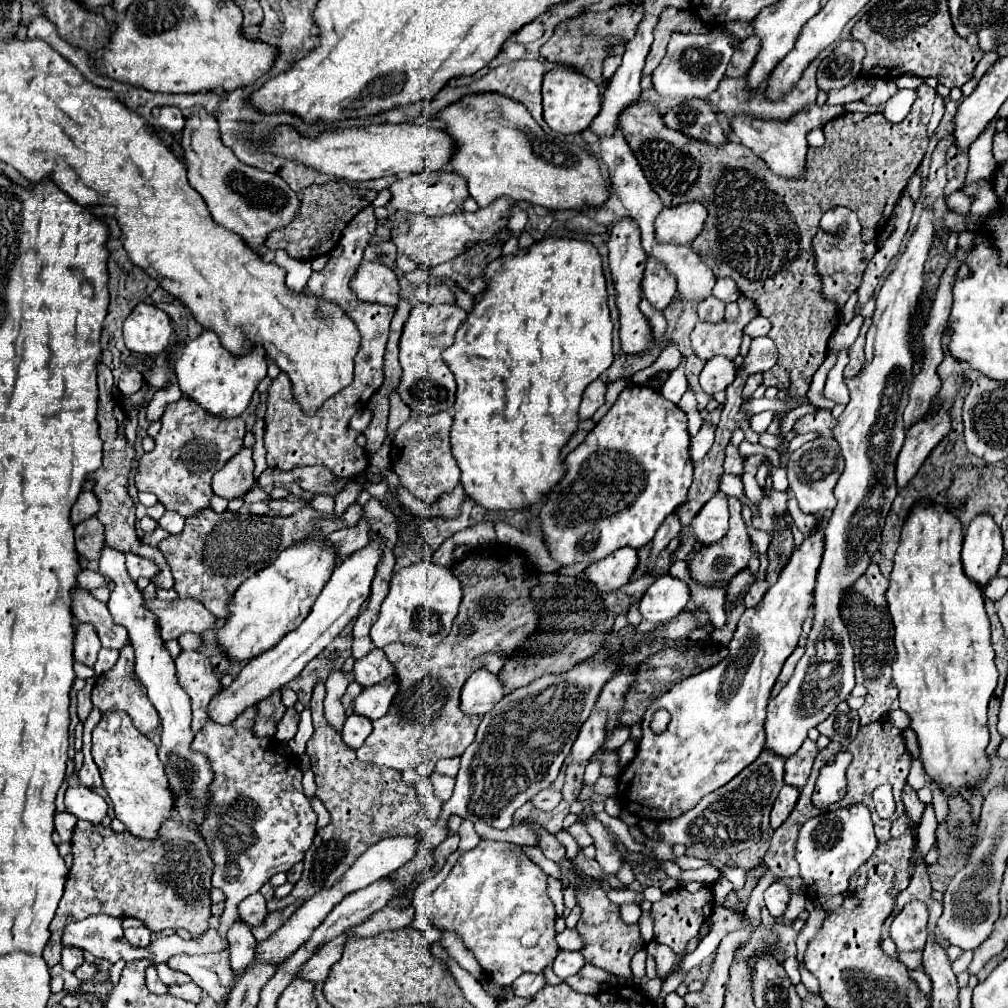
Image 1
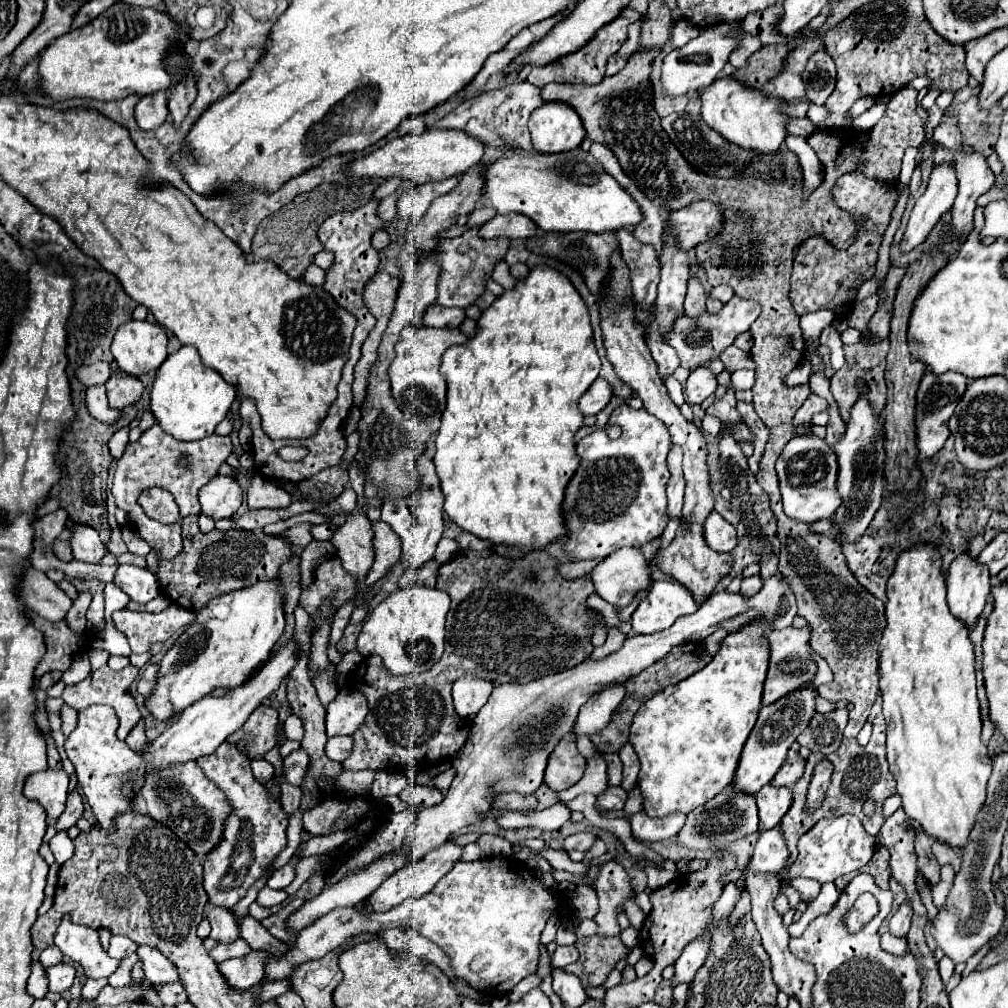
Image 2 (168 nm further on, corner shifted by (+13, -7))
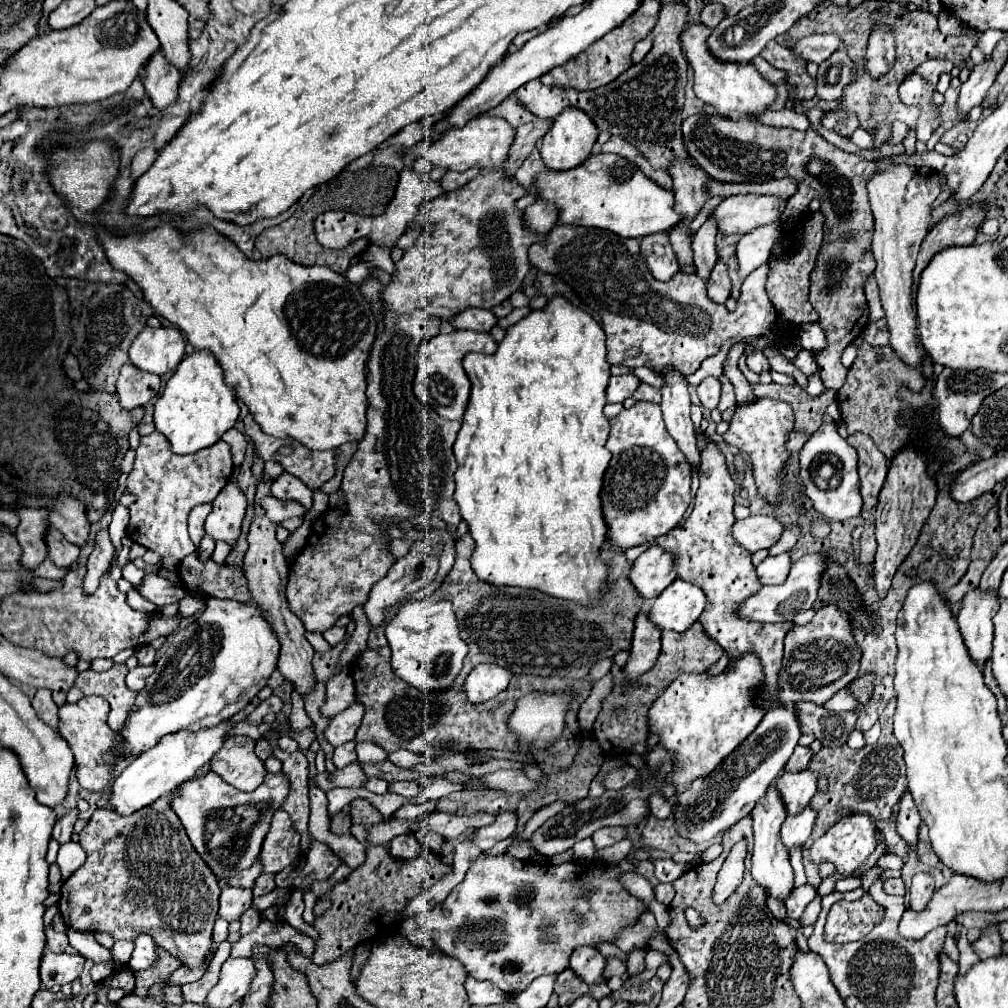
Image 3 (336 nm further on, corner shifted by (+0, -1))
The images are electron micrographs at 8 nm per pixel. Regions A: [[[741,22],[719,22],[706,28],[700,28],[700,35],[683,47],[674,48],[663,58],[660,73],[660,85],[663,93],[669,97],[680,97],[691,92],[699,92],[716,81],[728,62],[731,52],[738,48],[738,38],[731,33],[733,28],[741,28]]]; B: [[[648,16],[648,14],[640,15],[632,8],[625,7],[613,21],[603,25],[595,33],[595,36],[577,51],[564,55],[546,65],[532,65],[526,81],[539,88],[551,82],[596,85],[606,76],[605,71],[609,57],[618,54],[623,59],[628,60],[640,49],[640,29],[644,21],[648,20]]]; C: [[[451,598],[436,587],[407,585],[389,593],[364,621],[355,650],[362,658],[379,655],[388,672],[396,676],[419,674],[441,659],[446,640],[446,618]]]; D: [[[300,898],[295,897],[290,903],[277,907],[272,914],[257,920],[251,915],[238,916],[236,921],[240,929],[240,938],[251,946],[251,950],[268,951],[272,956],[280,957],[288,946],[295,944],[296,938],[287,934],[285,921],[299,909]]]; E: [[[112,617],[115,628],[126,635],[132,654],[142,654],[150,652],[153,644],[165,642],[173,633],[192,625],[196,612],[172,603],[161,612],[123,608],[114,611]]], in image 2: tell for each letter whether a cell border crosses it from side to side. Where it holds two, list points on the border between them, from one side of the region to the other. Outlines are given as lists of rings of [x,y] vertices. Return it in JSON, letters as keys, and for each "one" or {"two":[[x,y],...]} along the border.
{"A":"one","B":{"two":[[640,15],[627,26],[627,36],[620,45],[618,53]]},"C":"one","D":{"two":[[260,920],[273,936],[288,945]]},"E":"one"}

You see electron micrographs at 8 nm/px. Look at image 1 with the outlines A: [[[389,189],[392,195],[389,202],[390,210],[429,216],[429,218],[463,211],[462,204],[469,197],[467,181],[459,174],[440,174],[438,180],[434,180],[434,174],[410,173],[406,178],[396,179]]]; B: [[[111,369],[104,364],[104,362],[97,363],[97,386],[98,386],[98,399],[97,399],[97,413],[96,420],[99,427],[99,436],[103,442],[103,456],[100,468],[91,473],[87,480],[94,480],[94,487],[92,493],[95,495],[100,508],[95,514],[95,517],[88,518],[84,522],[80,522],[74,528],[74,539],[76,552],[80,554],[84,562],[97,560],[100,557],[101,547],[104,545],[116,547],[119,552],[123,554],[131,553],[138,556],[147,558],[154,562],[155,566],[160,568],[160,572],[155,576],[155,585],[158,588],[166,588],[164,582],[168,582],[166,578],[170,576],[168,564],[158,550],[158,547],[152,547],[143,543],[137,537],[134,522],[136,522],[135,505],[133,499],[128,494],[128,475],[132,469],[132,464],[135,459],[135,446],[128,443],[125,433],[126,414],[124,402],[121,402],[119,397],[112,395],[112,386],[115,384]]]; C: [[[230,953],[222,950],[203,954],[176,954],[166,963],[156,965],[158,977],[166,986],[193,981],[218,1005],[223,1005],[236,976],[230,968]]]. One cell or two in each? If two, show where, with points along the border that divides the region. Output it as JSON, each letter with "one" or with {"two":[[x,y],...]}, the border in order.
{"A":"one","B":{"two":[[95,516],[103,526],[103,540],[105,544]]},"C":{"two":[[164,963],[172,969],[185,973],[191,980]]}}

